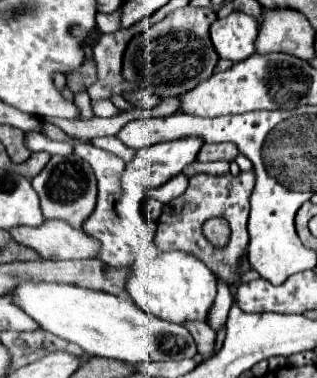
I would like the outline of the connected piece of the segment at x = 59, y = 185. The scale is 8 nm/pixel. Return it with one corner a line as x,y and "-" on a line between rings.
54,155
50,163
32,179
32,187
36,189
40,197
42,215
46,221
58,219
66,221
74,229
80,229
82,223
90,217
94,205
96,205
96,177
92,173
92,167
86,161
80,161
76,155

